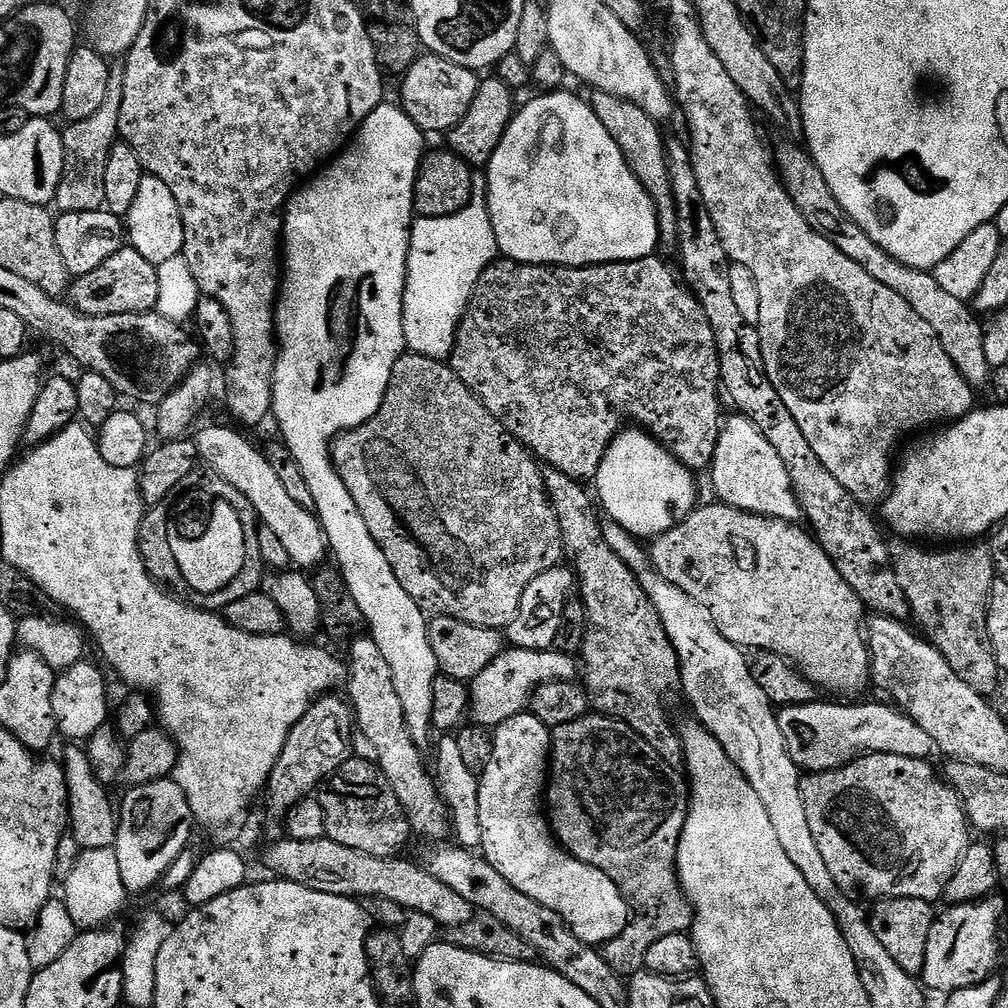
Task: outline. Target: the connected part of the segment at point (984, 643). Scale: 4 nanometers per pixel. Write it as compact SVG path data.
M896 538L889 543L888 549L894 574L898 574L898 586L902 586L902 594L906 596L911 619L916 619L915 627L942 654L942 658L950 662L954 674L958 674L958 678L962 678L962 682L966 682L970 690L974 690L979 696L992 698L1000 684L1002 673L998 658L994 658L994 646L990 646L990 630L986 630L990 586L994 586L998 579L987 543L964 542L959 546L936 547L921 546L904 538Z

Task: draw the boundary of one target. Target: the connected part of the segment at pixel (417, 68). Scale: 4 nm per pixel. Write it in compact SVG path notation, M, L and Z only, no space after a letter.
M424 54L419 60L413 60L410 70L404 73L398 103L421 132L447 134L466 118L466 110L470 110L470 102L474 102L480 82L481 77L473 69L458 66L441 56Z

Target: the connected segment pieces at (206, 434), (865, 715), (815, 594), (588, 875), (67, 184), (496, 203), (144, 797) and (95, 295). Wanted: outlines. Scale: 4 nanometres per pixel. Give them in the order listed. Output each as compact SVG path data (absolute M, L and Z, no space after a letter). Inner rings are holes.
M212 424L198 432L194 439L201 461L246 497L248 508L256 511L261 516L259 519L262 523L270 526L274 534L278 534L282 546L286 546L289 561L300 570L312 570L323 565L324 555L327 557L330 552L328 540L324 537L324 528L309 509L298 506L298 502L290 498L290 493L283 488L278 474L274 474L274 466L270 466L263 451L259 447L255 448L243 436L243 431L235 432L220 424Z
M856 702L820 703L799 704L798 706L779 709L778 712L778 726L782 730L782 738L786 742L786 750L790 754L792 761L805 773L829 772L835 768L841 768L843 764L849 764L857 756L874 752L913 756L919 760L931 757L931 752L934 752L930 734L926 734L926 730L922 730L922 726L918 726L918 722L911 720L907 714L889 706L887 703L885 703L886 705L852 704Z
M711 503L705 508L697 507L681 524L674 526L668 532L663 532L661 536L657 536L651 541L652 567L658 574L662 574L662 578L666 578L666 582L674 582L674 586L678 586L678 590L686 590L686 594L690 594L690 598L694 598L694 602L698 602L708 611L714 626L718 626L718 630L723 636L730 642L734 642L739 648L778 654L795 664L797 670L810 683L815 684L817 689L824 691L825 688L828 692L837 692L840 695L837 697L840 698L855 697L852 696L855 692L862 691L867 684L870 684L872 674L872 661L868 654L866 639L866 609L864 603L858 598L858 594L846 582L846 578L842 578L842 574L834 566L834 562L828 557L826 550L822 550L815 535L808 530L803 532L799 528L801 525L791 520L775 520L770 516L759 516L753 512L744 512L740 508L732 508L728 504Z
M525 710L520 715L502 722L494 730L492 737L492 753L486 770L479 777L478 818L482 830L480 848L485 860L514 886L514 890L522 890L534 902L542 902L549 910L554 910L563 918L569 930L582 942L593 946L608 946L611 940L616 940L624 932L624 927L630 921L630 909L624 896L594 866L574 858L565 848L561 848L556 837L552 835L552 826L546 815L546 777L550 772L550 753L552 750L552 733L550 729L531 711Z
M120 58L111 61L110 91L106 93L106 103L91 118L68 124L64 133L64 173L58 186L54 204L60 212L89 212L104 208L106 198L106 158L118 142L118 114L122 114L122 94L124 93L124 65Z
M568 91L536 94L525 108L523 105L486 166L488 213L499 255L523 264L561 264L567 268L653 255L661 242L658 214L650 194L630 170L618 142L610 138L591 103Z
M175 779L155 780L149 784L138 784L127 789L124 801L120 804L120 824L115 825L116 842L114 845L117 854L119 869L122 874L122 882L127 891L148 892L155 884L159 885L164 875L170 870L170 866L189 847L188 839L192 836L194 821L190 802L186 802L186 794L176 785Z
M125 246L111 258L106 258L98 270L75 277L70 284L70 303L79 312L88 316L109 316L110 314L134 314L155 312L158 302L158 267L146 262L138 250Z

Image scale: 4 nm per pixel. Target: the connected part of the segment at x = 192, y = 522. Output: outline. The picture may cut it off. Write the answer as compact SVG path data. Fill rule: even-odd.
M227 500L212 503L210 514L204 517L200 516L198 509L182 505L181 514L175 515L170 532L171 552L182 570L185 585L200 595L216 593L229 585L241 573L248 551L239 509Z

